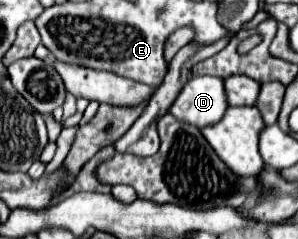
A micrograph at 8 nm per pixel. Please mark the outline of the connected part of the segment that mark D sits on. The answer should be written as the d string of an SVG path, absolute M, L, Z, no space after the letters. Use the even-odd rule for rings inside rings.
M194 76L182 88L180 98L176 98L176 104L170 108L170 114L196 128L206 128L218 124L226 110L228 98L224 80L216 76Z

